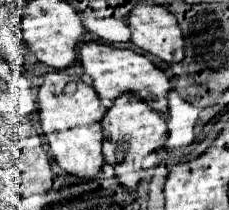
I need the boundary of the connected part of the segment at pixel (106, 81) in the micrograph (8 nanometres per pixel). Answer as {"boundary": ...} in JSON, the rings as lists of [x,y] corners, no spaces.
{"boundary":[[[82,43],[80,45],[80,63],[84,73],[88,73],[94,81],[94,89],[102,99],[114,101],[122,93],[132,93],[138,99],[146,101],[154,111],[166,113],[168,111],[168,93],[170,93],[170,79],[158,69],[150,59],[144,55],[130,51],[130,49],[114,49],[112,45],[104,43]]]}

